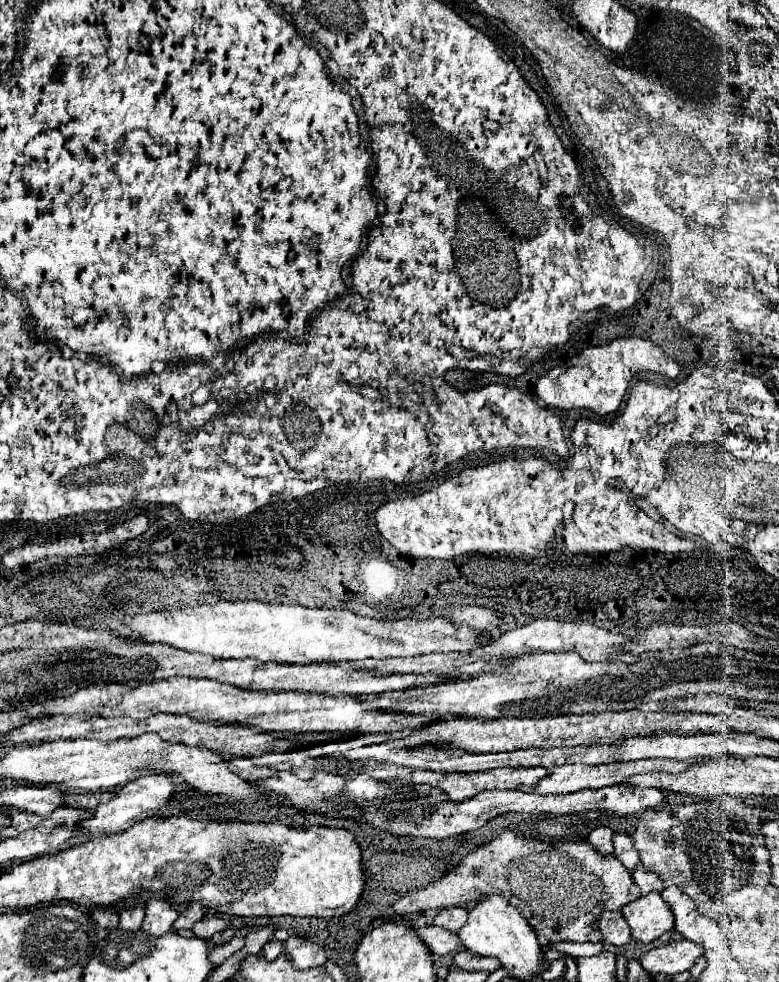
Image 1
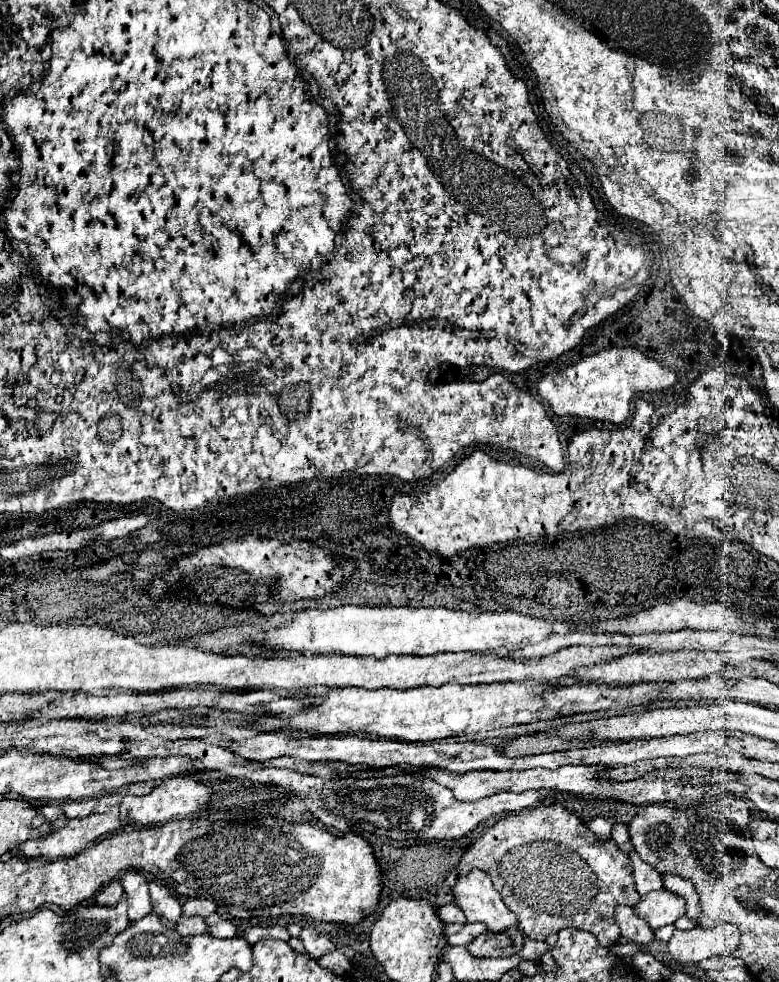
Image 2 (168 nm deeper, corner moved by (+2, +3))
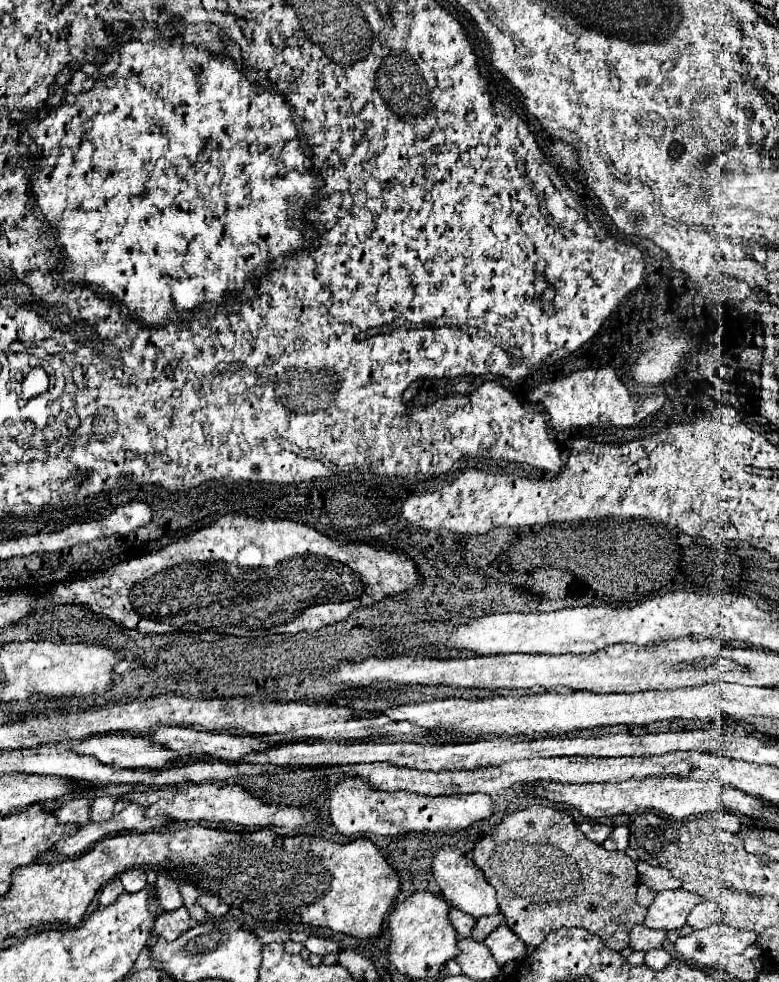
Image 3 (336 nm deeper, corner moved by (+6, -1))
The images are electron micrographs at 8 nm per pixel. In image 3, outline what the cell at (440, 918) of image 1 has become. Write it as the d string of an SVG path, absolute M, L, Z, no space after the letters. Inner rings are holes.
M455 908L449 912L449 920L451 920L453 928L457 930L459 940L467 938L471 934L471 930L473 930L473 924L475 924L475 918L471 918L469 914L463 914L461 910L455 910Z

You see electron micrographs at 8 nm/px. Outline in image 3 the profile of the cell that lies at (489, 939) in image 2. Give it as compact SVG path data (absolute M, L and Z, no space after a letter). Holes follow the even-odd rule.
M501 924L497 930L493 930L485 938L485 946L491 950L491 954L499 966L503 966L505 962L511 962L511 960L523 960L527 956L525 942L519 940L517 934L507 924Z

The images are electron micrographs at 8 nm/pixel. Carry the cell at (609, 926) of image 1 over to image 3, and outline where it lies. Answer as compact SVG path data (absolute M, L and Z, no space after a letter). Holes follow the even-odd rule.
M637 924L629 930L629 944L633 950L653 950L653 948L661 948L665 942L665 930L651 930L643 924Z

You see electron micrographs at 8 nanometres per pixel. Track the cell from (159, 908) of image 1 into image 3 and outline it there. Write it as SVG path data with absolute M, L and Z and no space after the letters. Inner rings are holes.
M159 874L155 888L157 888L159 904L161 904L163 910L173 912L173 910L183 906L183 900L181 900L181 894L179 894L179 886L177 886L177 882L173 878Z

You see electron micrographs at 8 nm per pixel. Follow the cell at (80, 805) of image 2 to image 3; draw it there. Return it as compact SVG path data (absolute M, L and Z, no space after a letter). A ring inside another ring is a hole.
M95 798L93 804L91 804L91 820L93 822L99 822L99 820L107 820L113 812L113 804L115 804L117 798Z

